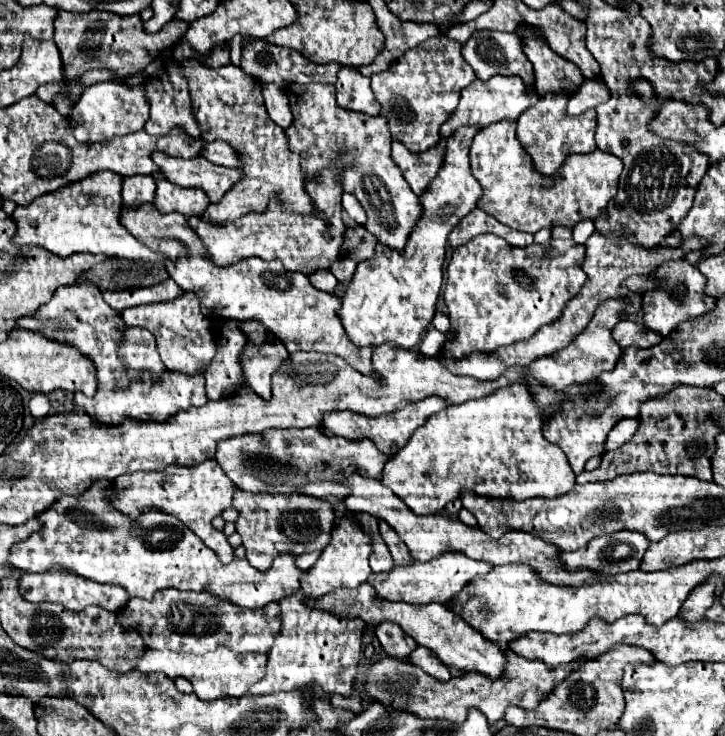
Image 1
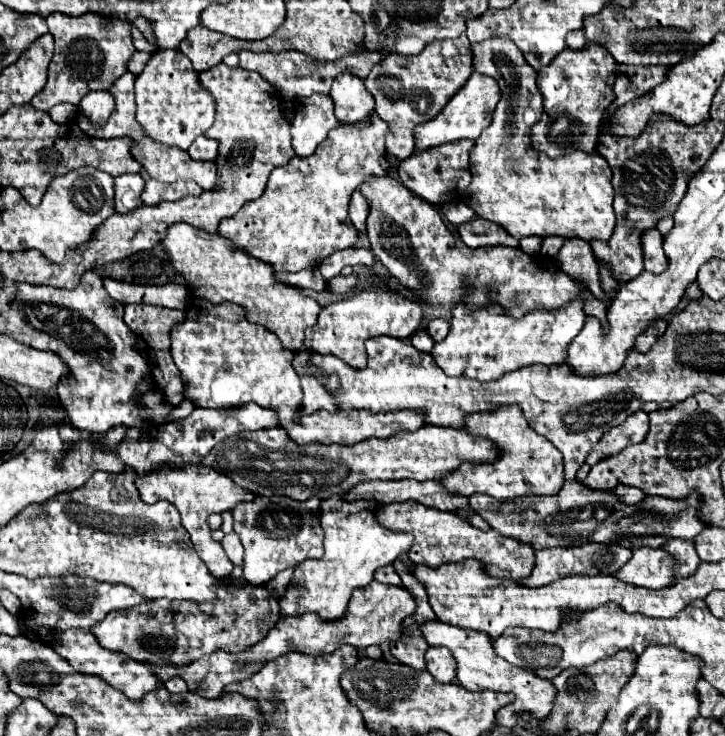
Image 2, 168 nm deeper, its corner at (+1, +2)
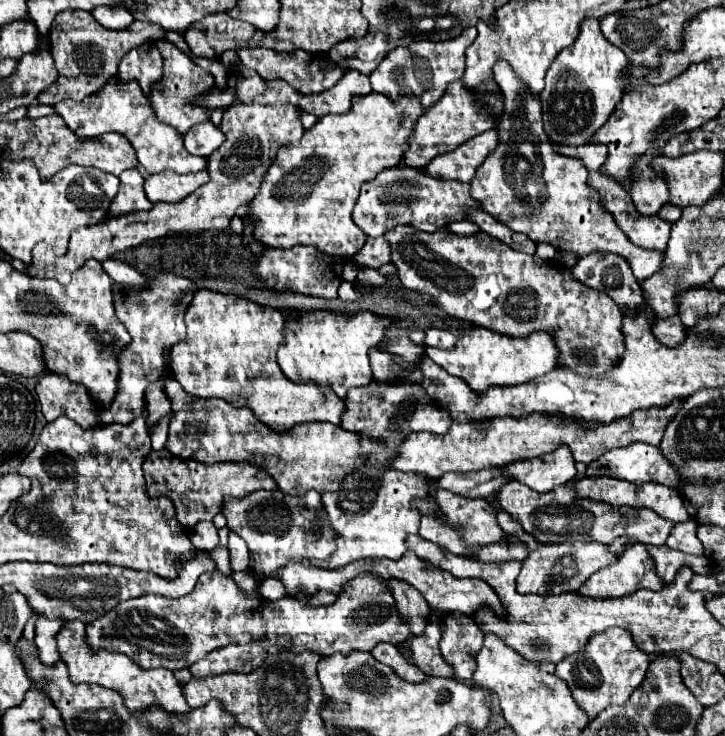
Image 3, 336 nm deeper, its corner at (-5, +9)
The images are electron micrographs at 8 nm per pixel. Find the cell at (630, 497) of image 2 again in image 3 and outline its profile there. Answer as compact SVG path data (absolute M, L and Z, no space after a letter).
M581 478L575 484L575 498L591 498L595 502L607 502L609 506L621 508L621 506L631 506L631 508L647 508L653 510L655 514L659 514L661 518L671 520L673 524L677 522L685 522L689 518L683 498L677 490L671 490L667 486L659 486L659 484L647 484L647 486L631 486L631 482L619 482L615 478Z

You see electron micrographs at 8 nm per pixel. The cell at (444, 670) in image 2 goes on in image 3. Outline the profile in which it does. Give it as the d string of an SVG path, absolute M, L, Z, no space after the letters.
M459 612L447 614L447 626L443 626L439 648L445 662L453 666L455 678L471 680L479 646L483 646L483 632L475 624L475 620Z

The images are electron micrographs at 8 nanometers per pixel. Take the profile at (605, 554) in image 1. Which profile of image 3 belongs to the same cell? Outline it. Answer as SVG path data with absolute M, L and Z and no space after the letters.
M565 542L565 544L539 546L535 552L527 556L527 562L523 562L521 574L517 576L517 592L539 594L539 596L575 592L579 590L579 586L583 586L583 582L591 574L613 562L617 562L617 556L611 554L607 546L599 542Z

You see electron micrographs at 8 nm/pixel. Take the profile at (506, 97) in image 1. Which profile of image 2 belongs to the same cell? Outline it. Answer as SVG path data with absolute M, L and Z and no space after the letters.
M473 73L467 79L467 83L455 93L455 97L445 105L445 109L433 121L427 121L425 125L419 125L415 129L417 151L427 149L427 147L437 147L443 143L451 143L451 141L459 141L459 139L477 139L481 131L487 127L499 99L501 99L501 89L497 81L493 81L487 75Z

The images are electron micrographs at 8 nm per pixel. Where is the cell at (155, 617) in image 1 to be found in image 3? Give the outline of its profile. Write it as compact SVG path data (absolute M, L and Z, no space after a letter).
M215 570L203 574L195 590L183 598L169 600L163 596L147 594L133 600L119 602L111 612L85 626L87 644L91 652L111 650L127 654L141 668L189 668L211 650L227 644L247 644L265 638L261 620L263 598L257 594L245 596L231 576Z

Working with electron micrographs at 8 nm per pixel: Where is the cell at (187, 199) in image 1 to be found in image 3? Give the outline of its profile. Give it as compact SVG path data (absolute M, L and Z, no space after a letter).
M165 170L163 174L151 174L145 180L145 194L151 202L181 202L189 194L193 194L199 186L209 180L207 170L195 174L171 174Z

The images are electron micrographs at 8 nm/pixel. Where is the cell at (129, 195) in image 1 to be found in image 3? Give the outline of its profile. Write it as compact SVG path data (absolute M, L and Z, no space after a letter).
M135 168L119 174L119 180L121 180L119 192L111 202L111 210L109 210L107 218L133 214L139 210L151 210L151 202L147 200L145 192L143 192L143 176Z

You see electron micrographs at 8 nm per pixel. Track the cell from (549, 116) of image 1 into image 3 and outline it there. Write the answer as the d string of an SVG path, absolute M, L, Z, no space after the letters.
M583 20L575 43L560 51L546 75L545 88L539 94L545 132L553 144L557 142L567 146L581 146L595 134L595 130L599 130L599 126L603 126L603 122L607 122L609 114L619 104L623 96L623 86L627 84L627 58L623 50L619 50L617 46L607 42L607 38L603 38L599 30L599 20Z

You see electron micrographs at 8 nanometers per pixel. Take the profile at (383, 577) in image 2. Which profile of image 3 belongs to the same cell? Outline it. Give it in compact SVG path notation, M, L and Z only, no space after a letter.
M391 580L391 590L393 590L393 598L395 598L395 606L399 608L401 618L407 618L407 624L411 628L411 634L423 634L423 626L427 624L427 614L429 614L429 606L425 602L425 598L421 594L417 594L413 590L413 586L409 586L407 582L399 582L399 580Z

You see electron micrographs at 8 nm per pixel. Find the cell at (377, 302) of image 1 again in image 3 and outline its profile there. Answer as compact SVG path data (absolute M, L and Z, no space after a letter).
M307 312L299 318L287 320L285 322L285 340L277 350L277 362L279 368L283 370L285 378L291 382L317 382L321 390L331 388L339 398L345 398L347 390L353 386L367 386L373 380L373 372L369 366L369 348L379 344L383 340L383 334L387 326L393 324L389 318L375 316L371 312L361 312L355 316L343 316L343 314L333 314L333 312Z

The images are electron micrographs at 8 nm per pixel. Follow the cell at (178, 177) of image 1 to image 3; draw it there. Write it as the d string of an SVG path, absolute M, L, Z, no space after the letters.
M111 80L107 82L107 86L103 86L103 90L97 90L95 94L87 96L81 102L63 100L63 102L57 102L53 108L79 138L95 138L105 134L105 130L115 130L123 134L135 148L137 160L149 174L157 174L163 170L189 174L189 172L205 170L207 166L205 158L195 158L193 154L187 154L187 150L183 148L183 138L175 128L155 118L155 112L151 110L151 104L143 96L137 82L117 84L115 80Z

